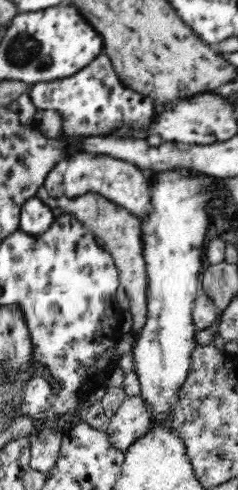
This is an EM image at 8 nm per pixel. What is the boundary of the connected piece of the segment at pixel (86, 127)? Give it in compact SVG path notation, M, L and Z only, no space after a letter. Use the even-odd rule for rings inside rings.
M106 52L73 77L32 84L27 93L36 110L54 109L60 115L62 136L68 138L108 138L123 130L134 130L147 139L155 123L156 103L121 82Z

